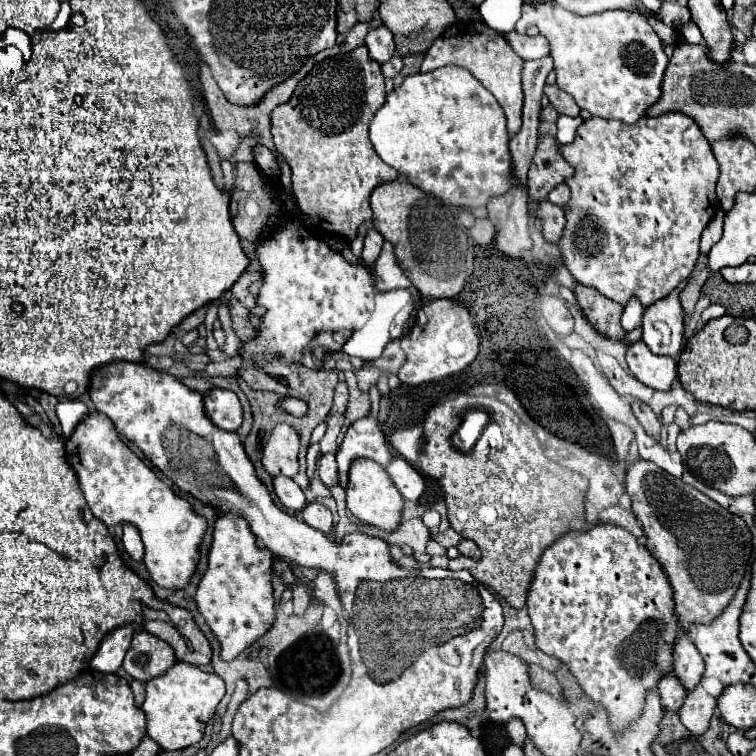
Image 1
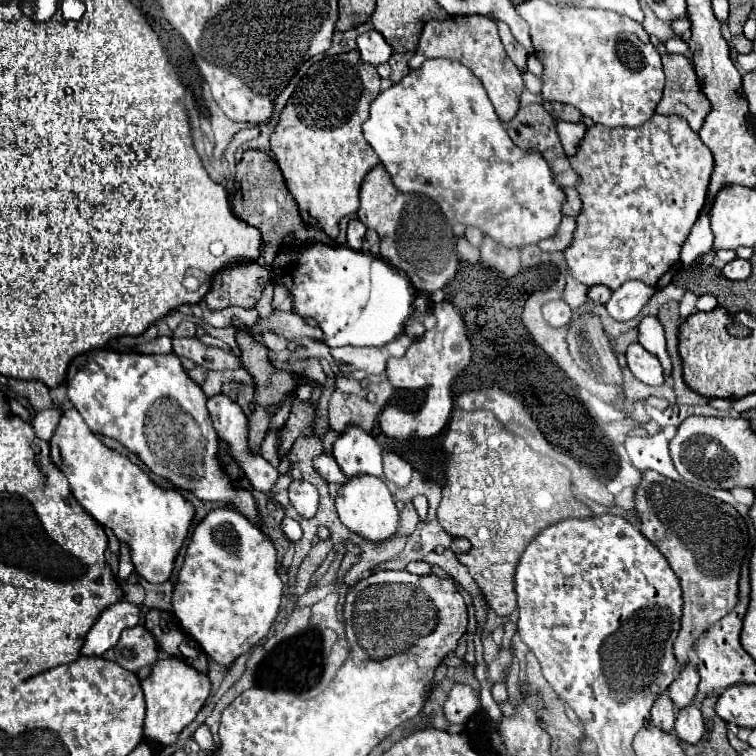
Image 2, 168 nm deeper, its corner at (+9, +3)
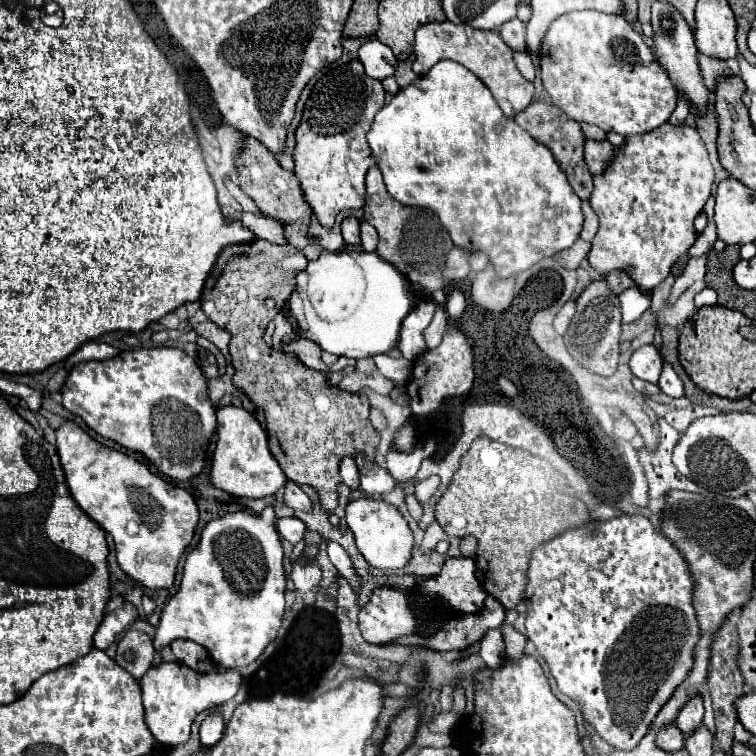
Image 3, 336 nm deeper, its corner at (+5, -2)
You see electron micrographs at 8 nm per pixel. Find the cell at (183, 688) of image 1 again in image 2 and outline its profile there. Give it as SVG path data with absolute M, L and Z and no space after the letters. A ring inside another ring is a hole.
M178 658L158 660L152 666L152 672L146 680L140 682L146 698L146 720L144 720L144 736L158 744L170 746L176 742L178 734L194 722L198 712L202 710L208 694L210 694L210 680L206 674L194 670L192 666L184 664Z

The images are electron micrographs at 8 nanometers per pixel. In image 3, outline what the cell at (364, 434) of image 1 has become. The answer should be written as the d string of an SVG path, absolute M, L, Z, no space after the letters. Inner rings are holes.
M364 455L354 457L360 469L360 489L368 495L382 495L382 493L390 493L396 485L396 481L392 479L392 475L388 471L384 471L382 467L370 463L364 459Z

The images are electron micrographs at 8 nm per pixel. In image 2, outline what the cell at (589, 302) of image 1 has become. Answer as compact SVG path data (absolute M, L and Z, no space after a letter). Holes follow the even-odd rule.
M592 286L592 288L588 288L586 298L588 298L588 302L594 302L596 306L604 306L610 300L610 294L612 292L608 292L606 286Z

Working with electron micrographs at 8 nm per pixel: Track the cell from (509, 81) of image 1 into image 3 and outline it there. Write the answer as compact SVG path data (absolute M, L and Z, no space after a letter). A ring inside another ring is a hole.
M450 21L426 23L420 25L420 29L416 31L414 53L416 53L416 61L412 69L416 75L428 73L442 59L452 59L464 65L466 69L470 69L492 91L498 107L504 111L506 117L514 117L516 113L526 109L534 99L534 85L520 75L520 71L514 65L512 51L508 45L504 45L498 31L474 29L470 25L454 25Z

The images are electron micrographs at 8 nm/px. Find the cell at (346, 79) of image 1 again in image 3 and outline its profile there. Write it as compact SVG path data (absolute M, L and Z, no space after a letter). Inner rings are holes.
M360 61L334 67L316 81L300 127L296 129L296 177L302 185L308 205L324 227L332 227L342 209L360 209L366 197L364 175L376 165L368 147L366 133L374 115L384 107L384 87L364 73Z

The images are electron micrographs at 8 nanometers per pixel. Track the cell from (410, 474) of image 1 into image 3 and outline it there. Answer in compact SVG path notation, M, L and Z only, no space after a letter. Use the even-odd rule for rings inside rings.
M426 440L421 443L414 453L400 453L400 451L390 451L386 455L386 465L390 475L402 483L402 481L412 481L416 479L416 473L420 469L420 463L426 455L434 455L436 451L436 441Z

